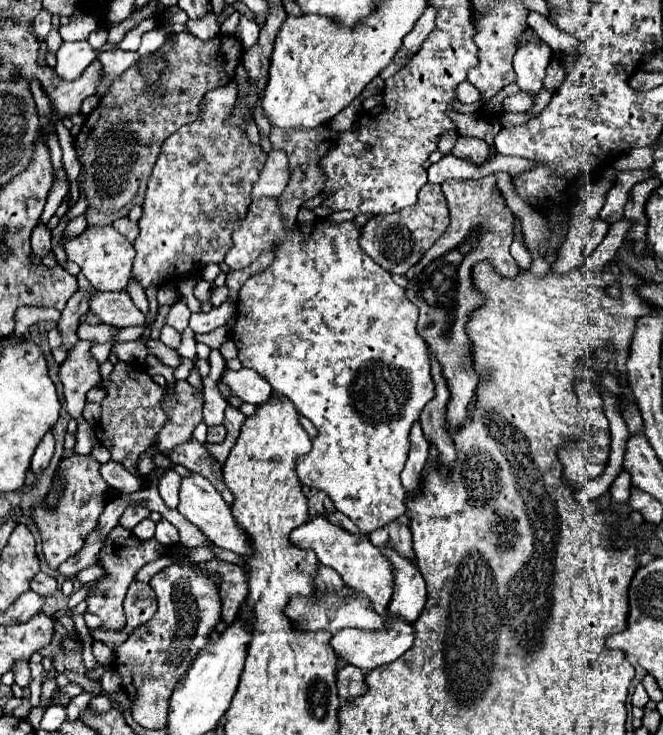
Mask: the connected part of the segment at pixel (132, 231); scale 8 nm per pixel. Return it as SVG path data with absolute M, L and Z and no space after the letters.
M122 217L122 219L114 221L112 225L114 225L114 229L118 229L122 235L126 235L130 241L134 241L134 239L138 237L138 223L130 221L128 217Z

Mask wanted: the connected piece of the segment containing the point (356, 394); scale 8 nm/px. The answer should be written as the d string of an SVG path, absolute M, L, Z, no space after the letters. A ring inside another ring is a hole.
M262 197L262 199L252 201L246 219L234 231L234 235L232 235L234 245L226 253L224 263L230 267L230 271L236 271L236 269L242 269L242 265L250 265L264 251L274 253L274 263L270 265L270 269L262 271L260 275L250 277L244 283L244 287L240 289L240 293L238 293L238 299L240 299L238 301L238 321L232 327L232 341L238 347L238 359L240 359L242 367L258 371L258 375L262 375L272 385L272 389L276 393L282 393L288 399L292 399L296 409L306 419L310 419L314 423L314 427L318 429L318 437L312 439L312 451L296 461L296 471L298 471L298 477L300 477L302 485L310 485L310 487L316 487L316 489L328 493L328 497L334 501L334 505L336 505L336 509L340 513L350 517L362 533L372 533L374 529L384 527L386 523L390 523L396 517L406 513L406 507L404 507L406 489L400 483L400 473L404 469L408 447L410 447L408 435L410 435L412 423L420 417L422 407L434 397L434 383L432 383L432 377L430 377L428 347L426 347L424 339L416 331L418 307L414 307L414 303L410 303L406 299L404 289L398 287L392 281L392 275L388 271L384 271L380 265L376 265L362 251L358 239L360 239L360 227L356 227L354 221L330 223L328 219L318 219L318 221L294 223L292 227L286 227L286 221L284 221L284 217L280 213L278 199L276 197Z

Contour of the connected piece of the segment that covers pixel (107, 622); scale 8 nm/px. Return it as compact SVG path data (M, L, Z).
M114 527L112 533L106 537L104 541L104 547L100 551L100 563L102 567L106 569L106 575L96 583L96 587L90 591L88 595L88 611L90 613L96 613L102 621L104 621L104 627L108 629L122 629L124 627L124 611L122 611L122 601L124 601L124 595L132 581L135 580L135 576L140 568L142 568L147 563L153 562L156 559L160 558L160 549L166 549L162 547L158 541L150 539L150 541L140 541L138 537L132 535L132 531L126 531L124 527Z

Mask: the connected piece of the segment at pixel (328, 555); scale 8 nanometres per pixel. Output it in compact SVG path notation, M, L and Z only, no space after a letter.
M314 517L304 525L296 527L290 533L290 541L296 547L314 549L322 565L336 569L348 587L354 587L356 591L362 591L364 595L368 595L370 601L374 603L374 609L380 615L386 613L386 607L392 599L392 589L394 589L394 569L390 567L390 563L386 563L386 555L382 555L378 547L374 547L366 537L360 539L350 531L342 531L342 527L336 527L326 517Z

